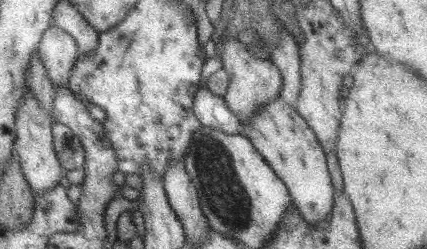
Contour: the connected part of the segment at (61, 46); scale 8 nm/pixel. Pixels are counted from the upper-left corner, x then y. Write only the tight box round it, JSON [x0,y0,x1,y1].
[39,25,83,87]

